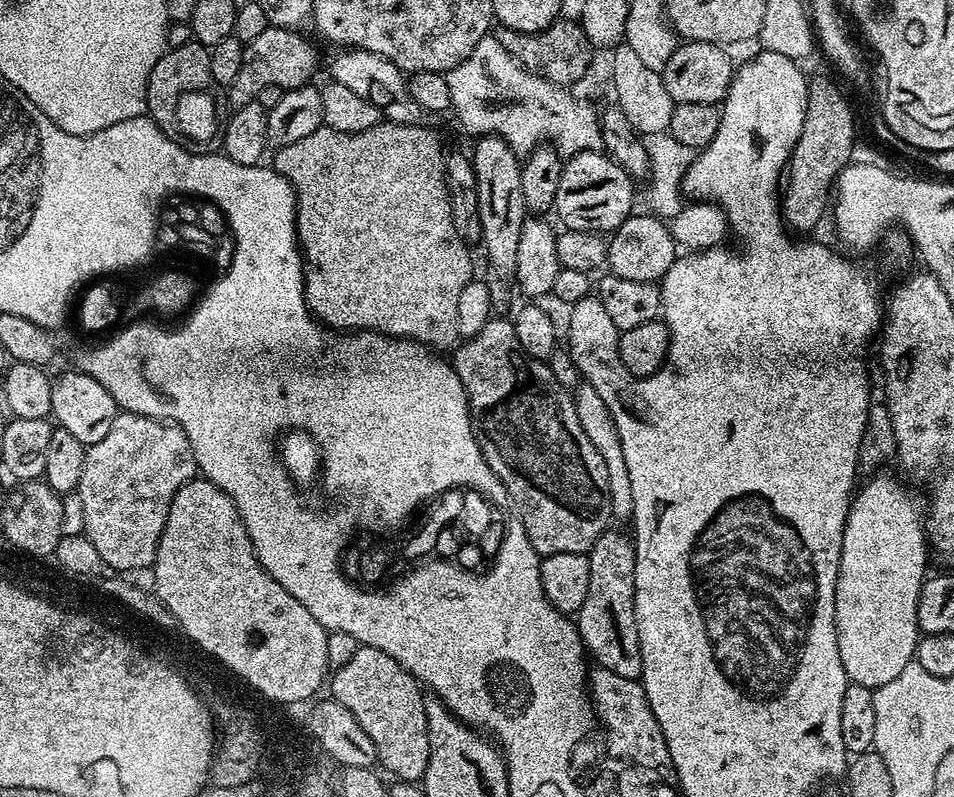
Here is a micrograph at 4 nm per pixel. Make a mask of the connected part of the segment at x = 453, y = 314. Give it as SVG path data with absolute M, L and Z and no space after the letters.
M381 122L372 128L367 128L361 132L339 132L327 126L321 126L318 130L314 130L314 134L309 134L306 138L300 139L299 142L293 142L290 146L282 146L275 149L276 161L274 167L279 176L285 176L288 180L288 185L292 191L296 193L296 234L298 237L298 247L302 253L304 261L304 297L308 303L308 308L312 311L312 315L320 321L321 324L333 330L359 330L361 332L381 332L384 336L398 336L414 340L418 344L427 346L432 350L441 350L440 348L451 349L453 345L461 339L458 330L458 298L462 294L462 290L466 289L468 283L474 280L472 274L472 256L469 245L460 240L455 232L454 222L451 218L451 202L448 197L447 182L445 180L445 157L446 147L440 141L440 136L432 128L423 128L420 124L387 124Z

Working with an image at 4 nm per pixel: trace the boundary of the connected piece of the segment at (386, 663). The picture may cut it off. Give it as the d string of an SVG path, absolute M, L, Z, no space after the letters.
M363 646L357 650L354 658L350 658L350 662L346 662L346 666L337 668L331 673L330 684L331 680L331 699L346 706L346 710L350 710L350 714L354 714L358 726L362 726L362 730L366 730L366 734L370 736L370 742L374 742L379 767L382 766L386 771L393 772L397 781L419 781L423 777L428 761L428 727L426 726L426 706L424 705L426 696L422 691L420 681L414 679L398 662L394 662L394 658L390 658L388 654L382 654L382 650Z

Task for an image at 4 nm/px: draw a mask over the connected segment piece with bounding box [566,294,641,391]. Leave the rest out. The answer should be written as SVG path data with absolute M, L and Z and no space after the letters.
M590 294L585 300L572 305L566 332L568 332L566 349L572 356L573 364L581 377L592 380L601 378L600 382L605 387L617 391L623 391L624 387L633 386L641 379L639 376L632 376L630 370L622 366L622 358L618 350L621 333L614 326L614 322L610 322L606 310L602 310L602 302L595 295Z

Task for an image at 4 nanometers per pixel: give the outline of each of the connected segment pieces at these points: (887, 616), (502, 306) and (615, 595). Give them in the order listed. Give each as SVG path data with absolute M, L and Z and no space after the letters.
M882 474L873 475L867 481L869 484L864 489L861 487L851 501L848 510L848 523L844 525L844 541L840 551L840 573L836 579L836 641L838 642L838 654L842 658L842 666L846 670L849 681L873 690L880 688L886 682L891 682L893 678L898 678L898 674L902 674L904 667L913 663L916 655L916 642L922 635L918 626L918 598L920 597L920 588L924 585L926 579L924 563L928 560L928 552L930 553L930 544L926 539L926 520L922 515L922 504L920 508L915 494L907 492L894 477L880 475Z
M482 136L475 141L476 149L470 152L474 174L477 178L477 213L480 215L482 247L488 255L492 269L482 276L489 291L489 302L497 313L504 314L512 300L512 288L517 287L516 263L518 242L522 242L522 226L526 209L522 198L521 161L501 136Z
M605 530L587 553L590 566L590 586L586 602L575 613L574 623L589 657L606 670L614 670L621 678L640 680L644 675L642 650L638 642L638 622L634 618L634 566L636 546L620 532Z

